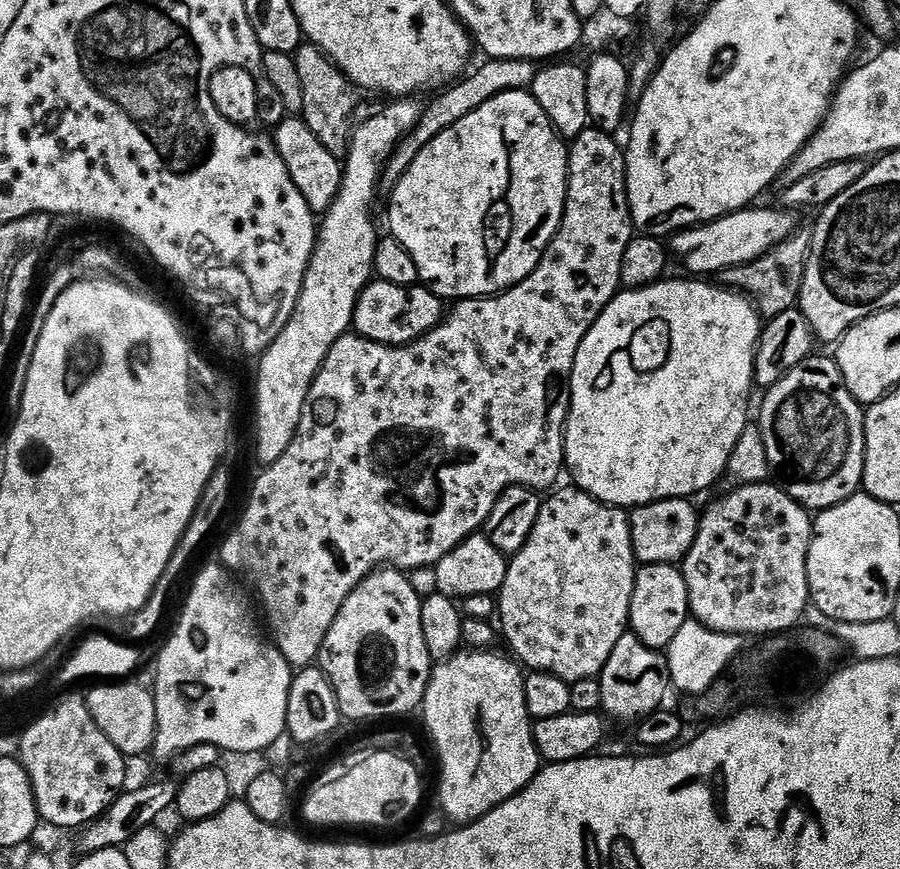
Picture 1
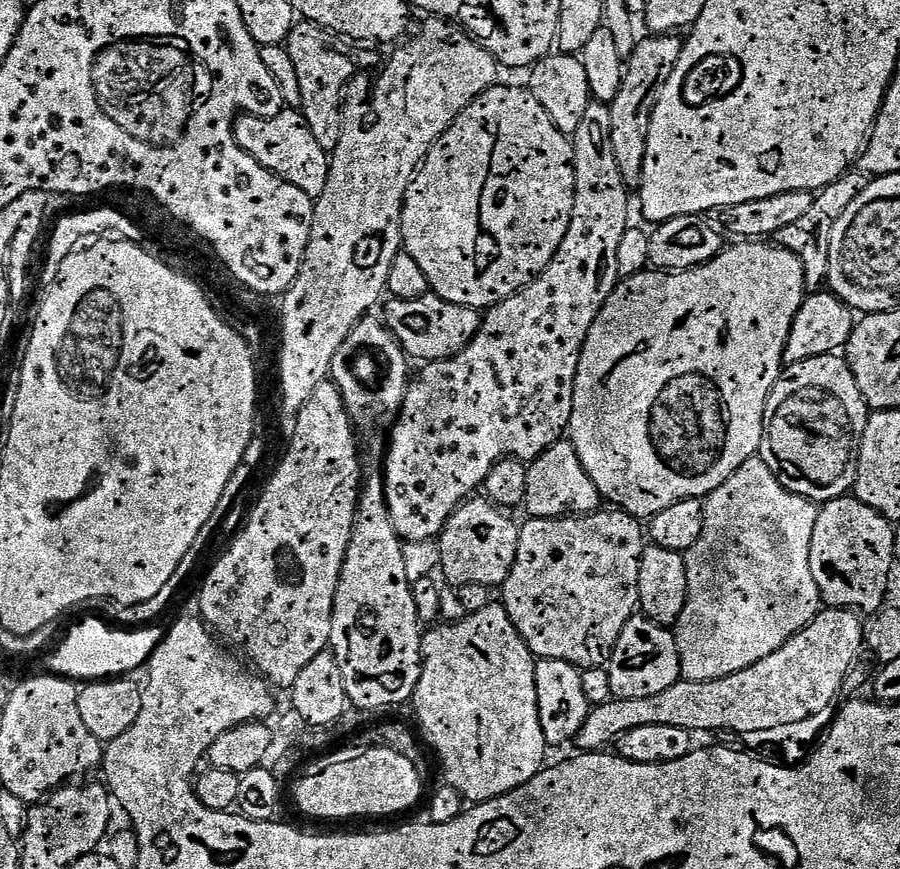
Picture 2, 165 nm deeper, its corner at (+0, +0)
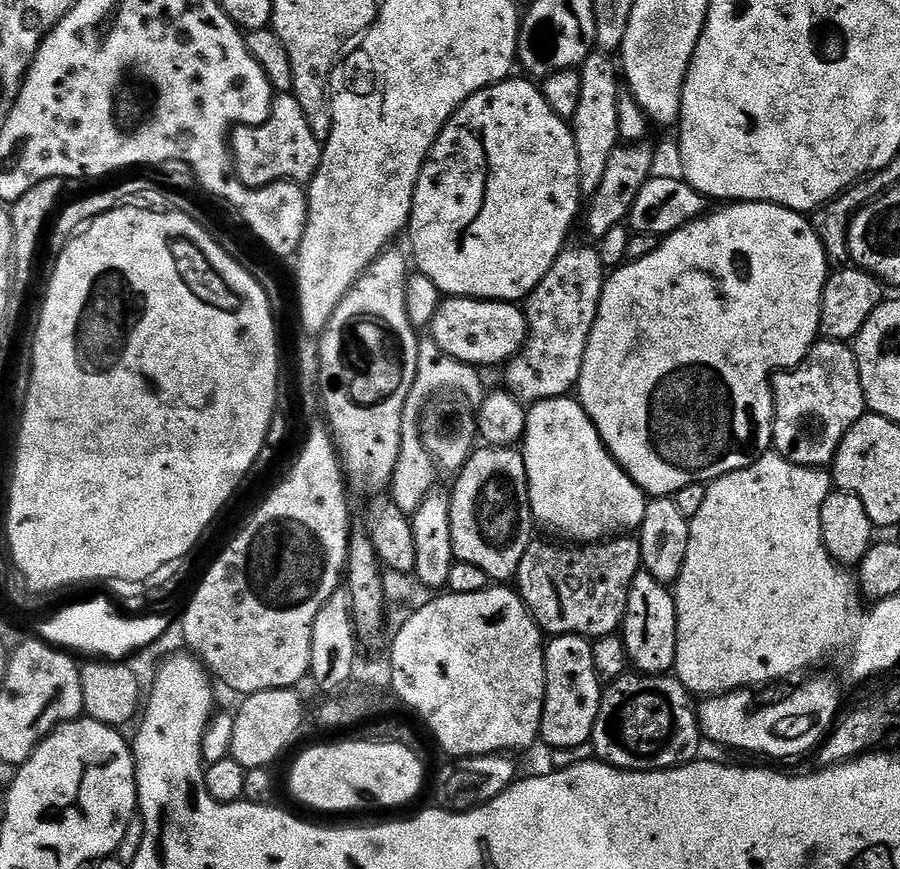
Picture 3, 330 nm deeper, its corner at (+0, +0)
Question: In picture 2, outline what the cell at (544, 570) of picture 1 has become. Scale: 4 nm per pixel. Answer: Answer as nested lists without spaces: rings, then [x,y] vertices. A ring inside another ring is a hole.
[[[623,510],[600,511],[523,521],[514,566],[502,586],[502,603],[533,657],[565,660],[581,670],[603,665],[612,655],[622,626],[637,611],[638,570],[646,547],[645,525],[643,528],[637,517]]]

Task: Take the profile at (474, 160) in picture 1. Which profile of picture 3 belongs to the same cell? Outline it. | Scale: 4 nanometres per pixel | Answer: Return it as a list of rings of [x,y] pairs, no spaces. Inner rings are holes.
[[[509,78],[500,84],[492,84],[481,92],[475,92],[466,103],[448,120],[447,126],[440,131],[440,137],[428,152],[428,161],[422,166],[420,177],[414,190],[412,199],[412,214],[408,217],[406,236],[412,239],[411,259],[415,267],[434,286],[438,286],[441,294],[448,296],[470,296],[473,300],[506,300],[520,302],[527,297],[542,282],[542,278],[554,266],[554,262],[565,251],[564,239],[573,231],[574,226],[568,223],[577,223],[580,212],[582,193],[580,185],[576,183],[576,169],[578,166],[578,150],[572,152],[575,138],[568,140],[572,133],[569,121],[556,112],[546,102],[543,91],[536,88],[528,80]]]

